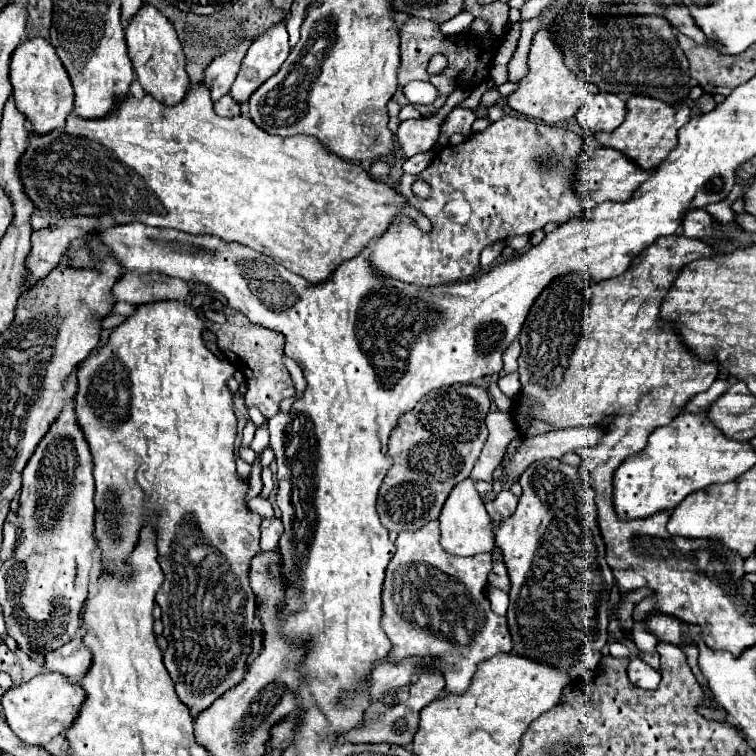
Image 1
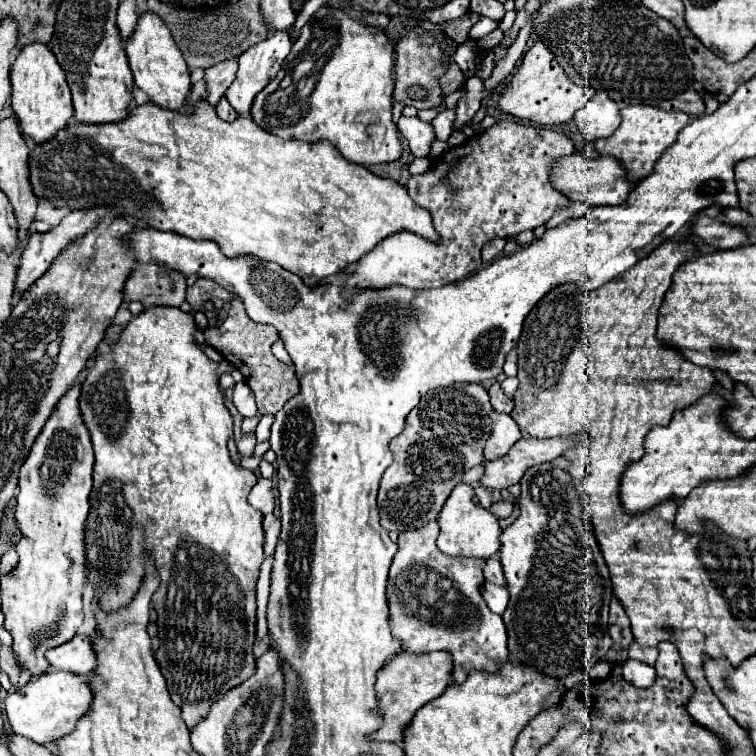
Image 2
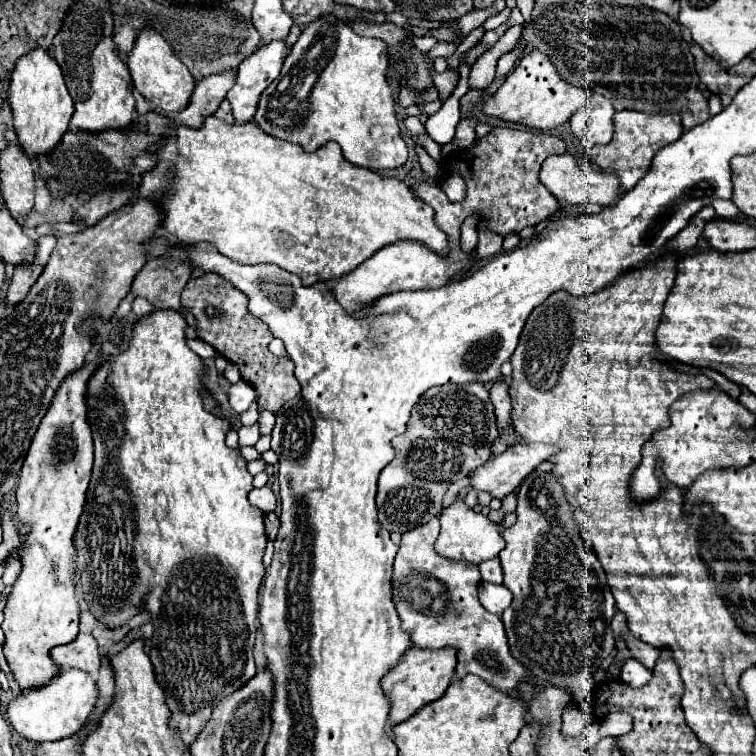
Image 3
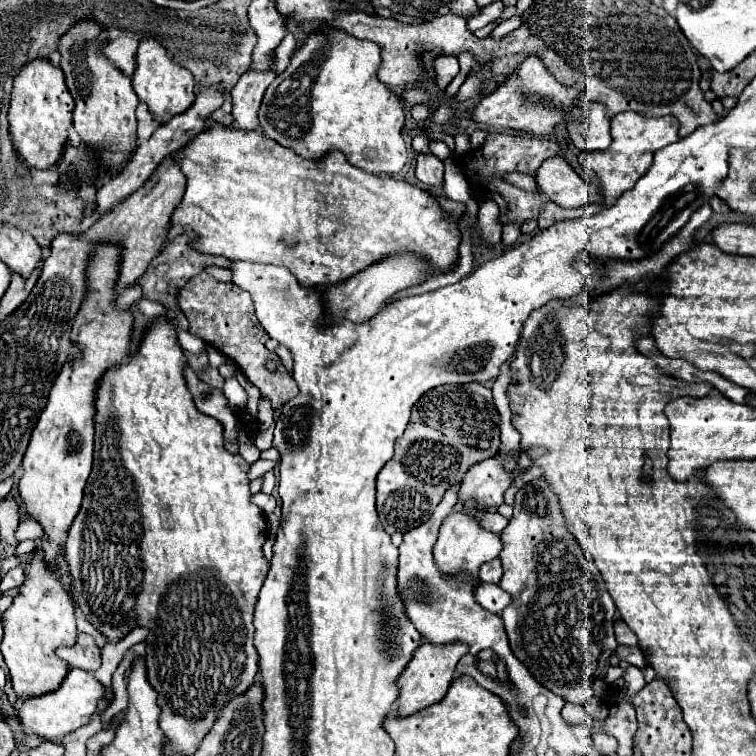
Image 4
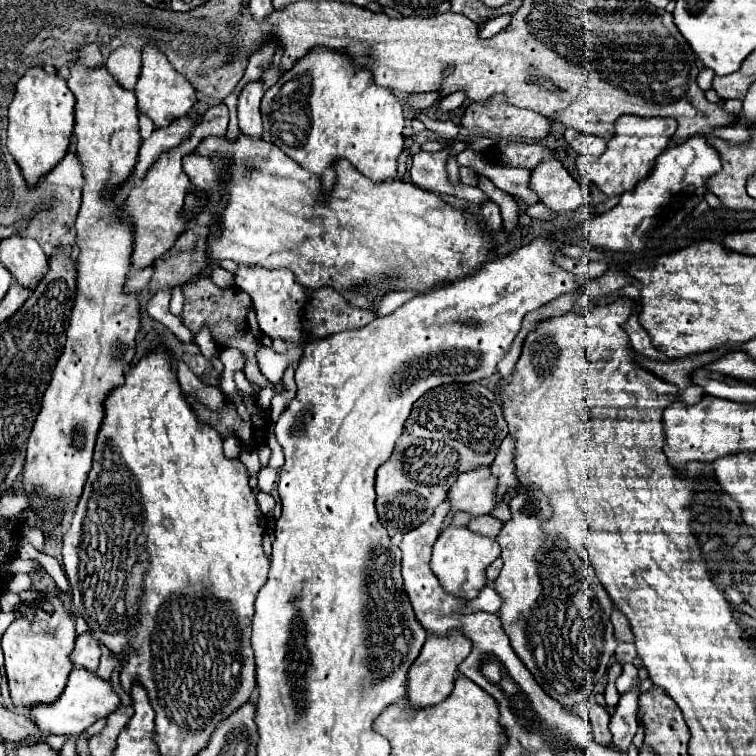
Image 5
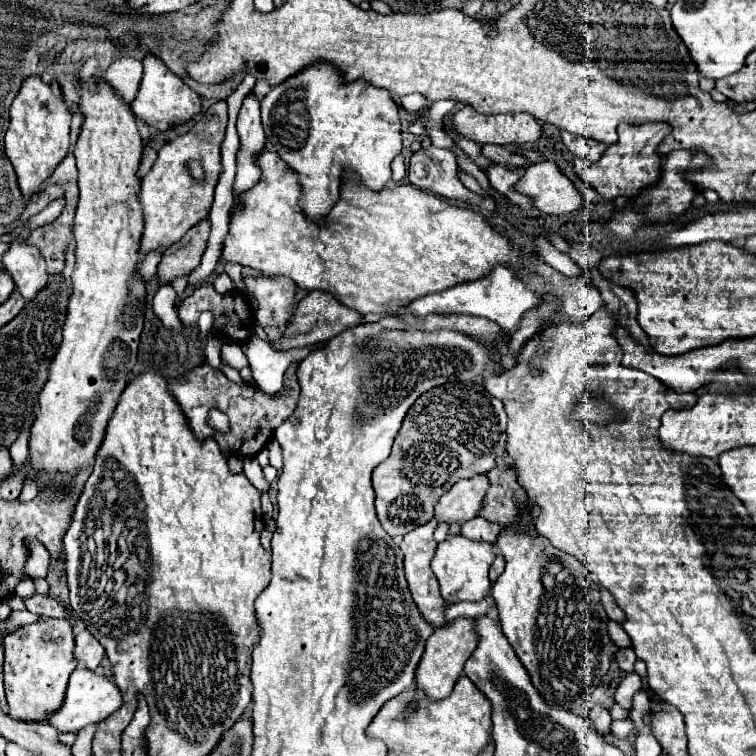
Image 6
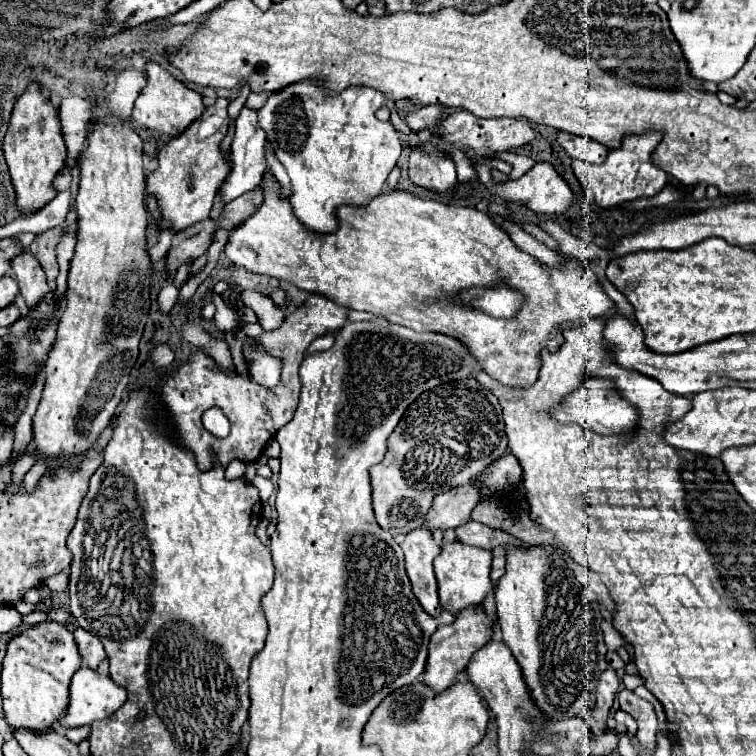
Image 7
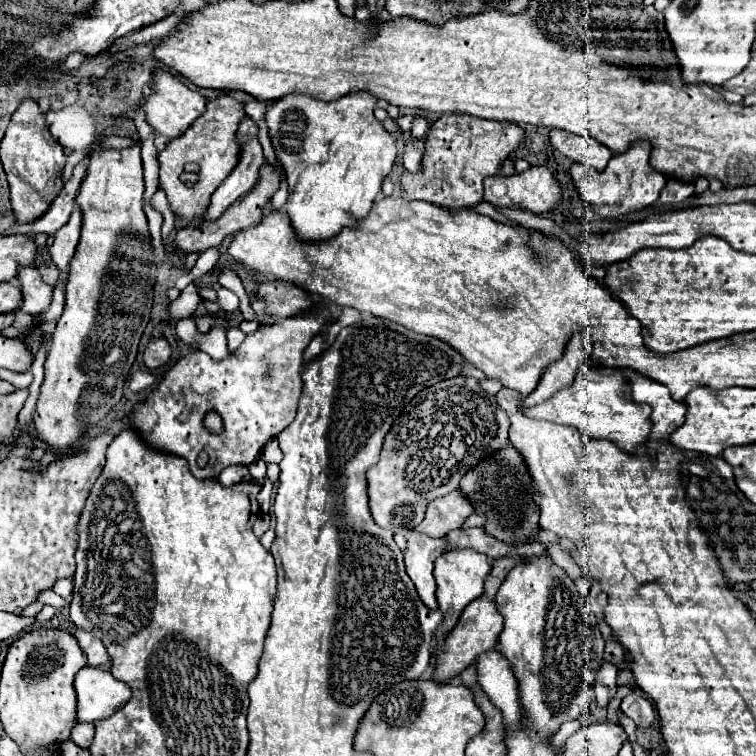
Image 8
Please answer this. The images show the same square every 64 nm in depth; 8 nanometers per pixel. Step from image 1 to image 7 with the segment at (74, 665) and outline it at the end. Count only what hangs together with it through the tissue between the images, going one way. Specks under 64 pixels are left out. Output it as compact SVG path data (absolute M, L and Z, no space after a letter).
M78 628L78 630L74 632L74 638L76 638L78 652L80 652L80 656L82 656L84 666L96 670L98 664L100 664L100 660L106 658L106 652L104 652L102 642L100 642L96 636L92 636L90 632L82 630L82 628Z

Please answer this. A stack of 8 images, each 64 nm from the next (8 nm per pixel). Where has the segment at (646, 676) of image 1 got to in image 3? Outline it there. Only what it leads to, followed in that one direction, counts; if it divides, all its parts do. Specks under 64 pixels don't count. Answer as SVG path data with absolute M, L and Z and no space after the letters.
M626 660L620 672L620 680L630 684L632 688L640 688L644 684L648 684L648 680L652 678L652 670L648 670L644 664L640 664L638 660Z

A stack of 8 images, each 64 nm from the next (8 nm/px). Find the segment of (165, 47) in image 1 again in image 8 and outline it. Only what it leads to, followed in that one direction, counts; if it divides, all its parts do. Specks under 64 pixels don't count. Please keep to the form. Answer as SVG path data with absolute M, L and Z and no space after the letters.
M154 70L152 72L152 90L154 94L144 98L144 104L140 104L136 110L144 112L146 122L162 136L166 138L178 138L184 134L184 130L206 110L206 98L190 90L186 84L182 84L178 78L174 78L170 72Z

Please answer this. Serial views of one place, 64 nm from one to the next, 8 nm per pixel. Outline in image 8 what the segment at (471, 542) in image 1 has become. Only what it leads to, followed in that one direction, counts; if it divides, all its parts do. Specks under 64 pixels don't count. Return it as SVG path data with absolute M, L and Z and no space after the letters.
M456 548L452 552L444 552L434 562L434 576L436 576L436 584L438 584L436 598L438 598L438 606L444 614L444 622L436 630L436 636L442 636L448 630L452 630L452 626L458 622L458 616L462 614L464 606L484 594L484 582L486 582L488 572L490 572L488 556L484 556L480 552L472 552L472 550L462 550L462 548Z

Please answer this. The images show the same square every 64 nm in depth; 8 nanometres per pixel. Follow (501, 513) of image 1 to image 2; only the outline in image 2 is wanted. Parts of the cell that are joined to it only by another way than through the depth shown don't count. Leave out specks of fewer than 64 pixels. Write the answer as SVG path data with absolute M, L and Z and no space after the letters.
M500 498L500 502L494 502L494 504L490 506L490 512L492 512L496 518L508 518L508 516L512 514L512 510L514 510L514 504L508 502L508 500L504 500L504 498Z

